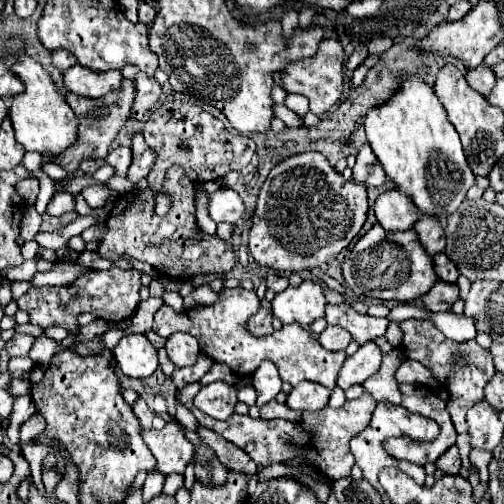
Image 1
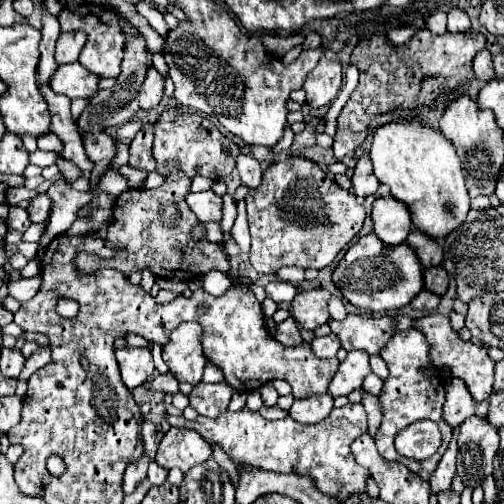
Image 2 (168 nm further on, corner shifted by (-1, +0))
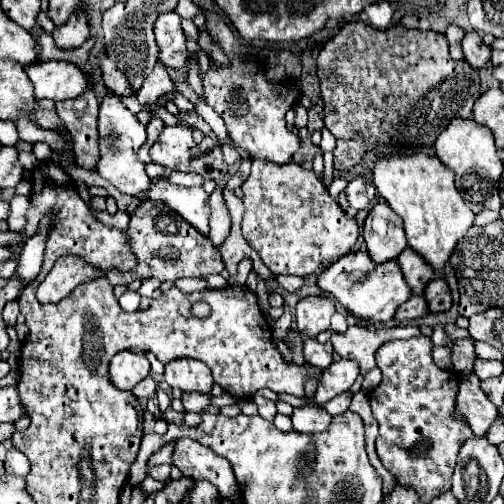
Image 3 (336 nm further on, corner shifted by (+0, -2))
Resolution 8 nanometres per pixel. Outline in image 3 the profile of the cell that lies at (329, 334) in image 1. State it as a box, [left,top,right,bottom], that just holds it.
[304,340,334,368]

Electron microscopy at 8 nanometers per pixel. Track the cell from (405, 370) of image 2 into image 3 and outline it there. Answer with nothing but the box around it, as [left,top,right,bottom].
[368,336,472,502]

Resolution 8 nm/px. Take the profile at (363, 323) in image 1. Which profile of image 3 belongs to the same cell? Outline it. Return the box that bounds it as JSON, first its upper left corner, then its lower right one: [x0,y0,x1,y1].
[332,326,420,376]

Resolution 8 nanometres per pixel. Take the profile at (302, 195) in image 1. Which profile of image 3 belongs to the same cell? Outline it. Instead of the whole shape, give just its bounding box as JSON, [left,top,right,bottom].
[242,160,360,276]

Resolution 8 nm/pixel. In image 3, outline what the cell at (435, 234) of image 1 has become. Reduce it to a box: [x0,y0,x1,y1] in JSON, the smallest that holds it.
[398,246,436,294]

